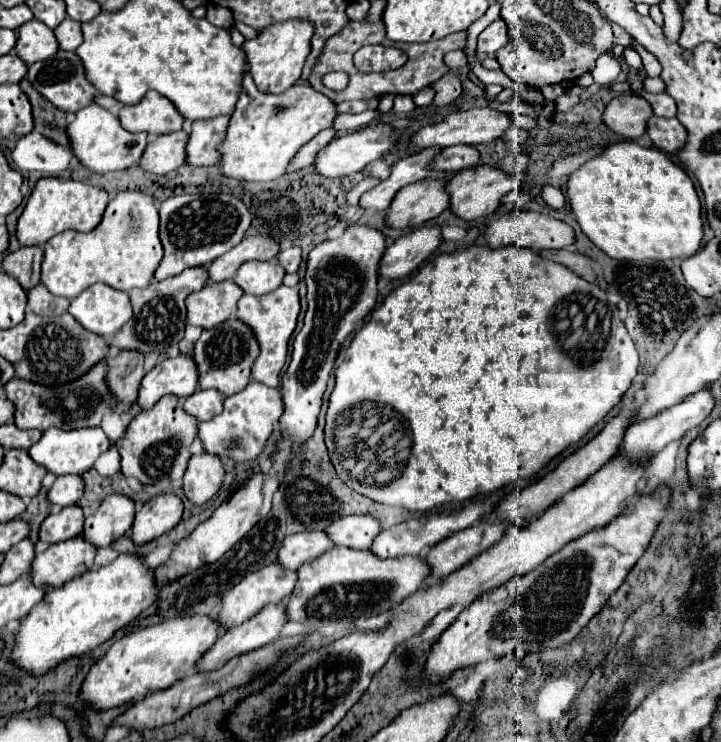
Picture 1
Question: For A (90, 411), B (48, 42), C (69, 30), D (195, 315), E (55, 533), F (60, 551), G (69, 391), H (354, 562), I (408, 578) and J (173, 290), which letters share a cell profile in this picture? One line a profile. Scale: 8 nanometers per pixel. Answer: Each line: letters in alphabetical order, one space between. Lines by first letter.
A G
B
C
D
E
F
H I
J

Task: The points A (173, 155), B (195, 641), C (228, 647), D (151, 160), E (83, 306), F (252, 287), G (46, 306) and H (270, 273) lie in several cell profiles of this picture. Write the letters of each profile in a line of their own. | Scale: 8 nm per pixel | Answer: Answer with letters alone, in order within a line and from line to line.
A D
B
C
E
F H
G

